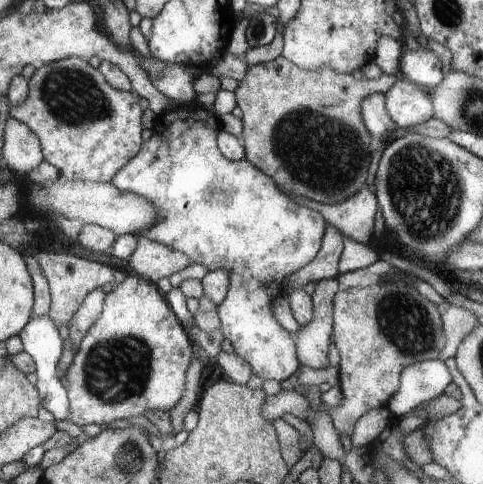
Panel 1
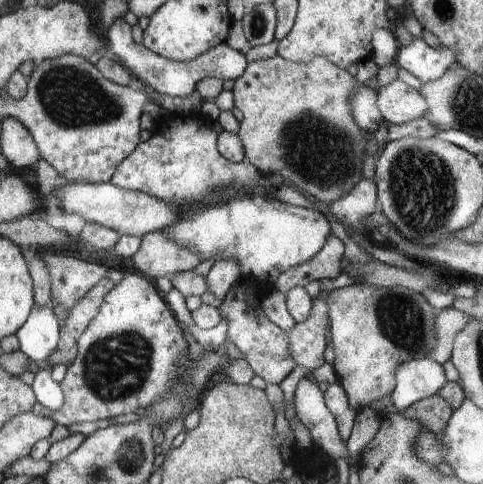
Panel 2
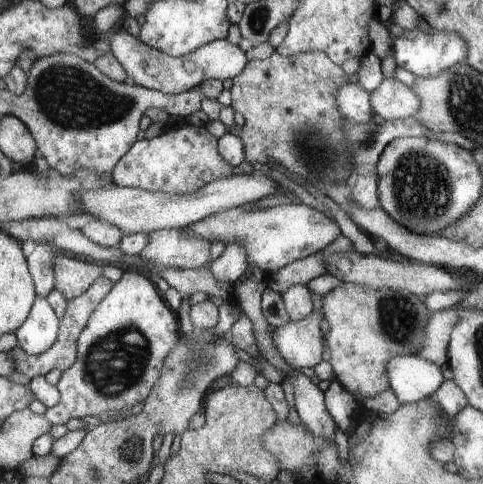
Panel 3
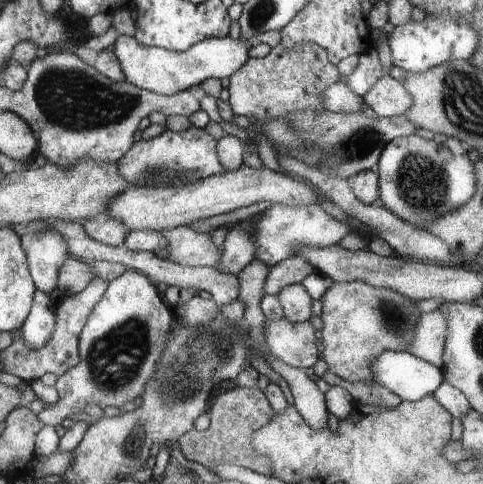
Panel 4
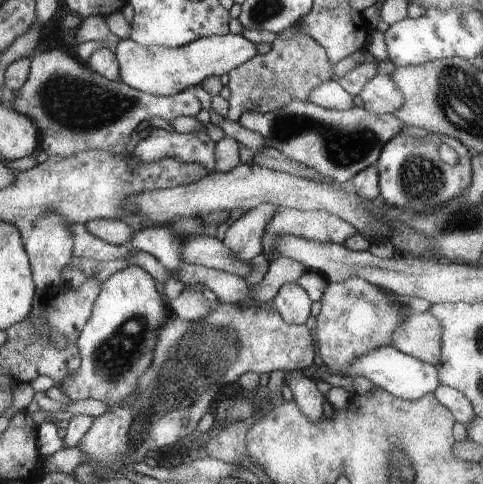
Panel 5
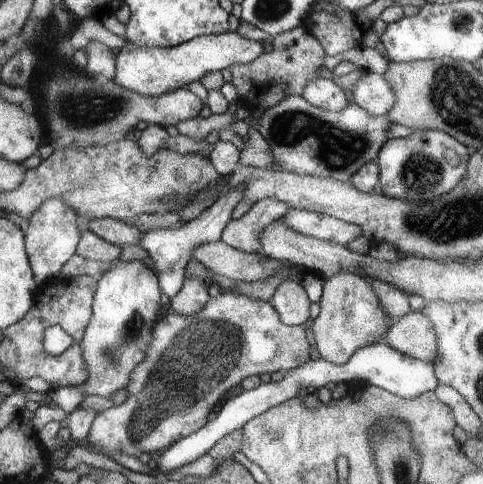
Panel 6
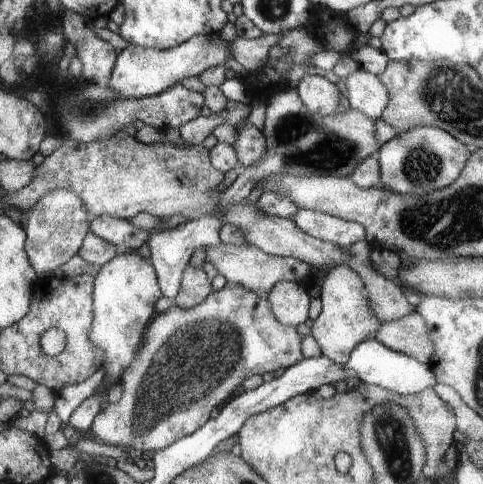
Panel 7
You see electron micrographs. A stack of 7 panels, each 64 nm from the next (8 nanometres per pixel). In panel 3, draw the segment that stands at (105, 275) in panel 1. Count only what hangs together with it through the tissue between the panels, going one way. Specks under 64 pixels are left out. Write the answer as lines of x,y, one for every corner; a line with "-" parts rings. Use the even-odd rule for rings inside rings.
59,256
55,260
53,270
55,270
55,288
65,296
65,300
81,296
101,274
101,268
97,264
81,262
69,256

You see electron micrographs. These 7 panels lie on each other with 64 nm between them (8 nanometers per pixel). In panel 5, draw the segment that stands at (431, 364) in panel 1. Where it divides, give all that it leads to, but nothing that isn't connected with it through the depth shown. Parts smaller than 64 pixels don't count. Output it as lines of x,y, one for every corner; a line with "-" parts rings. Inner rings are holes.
377,346
377,348
369,348
365,350
363,354
355,356
349,366
345,370
333,370
329,366
325,366
323,362
317,366
313,364
313,370
311,368
303,368
303,370
297,370
301,372
303,378
307,380
313,380
313,382
323,382
325,376
339,376
339,378
365,378
367,382
373,384
373,388
379,388
379,390
385,390
387,394
399,398
399,400
407,400
407,402
413,402
417,398
421,398
423,394
427,392
433,392
439,384
437,380
437,372
431,364
425,364
425,362
419,362
411,356
405,356
401,354
399,350
391,348
391,346

